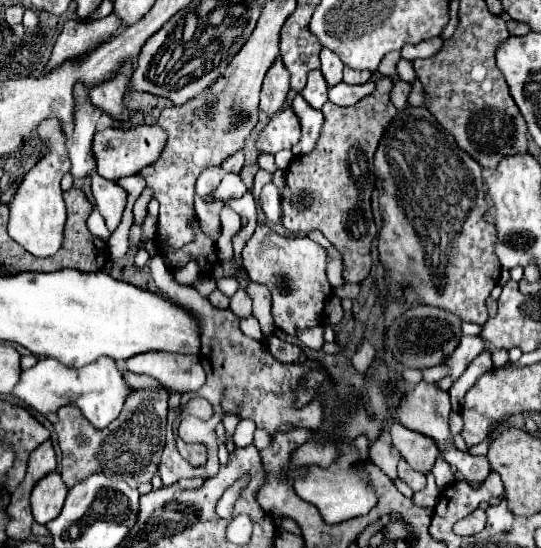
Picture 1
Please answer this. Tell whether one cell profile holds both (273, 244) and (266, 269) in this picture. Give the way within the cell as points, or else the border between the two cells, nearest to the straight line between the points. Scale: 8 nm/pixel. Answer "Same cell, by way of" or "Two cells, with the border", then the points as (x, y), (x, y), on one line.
Same cell, by way of (265, 255)

